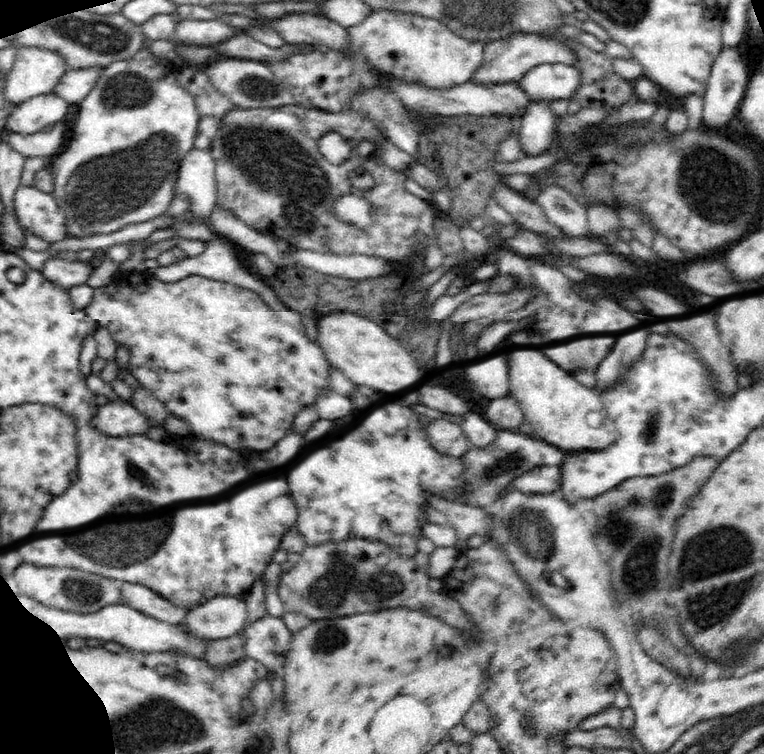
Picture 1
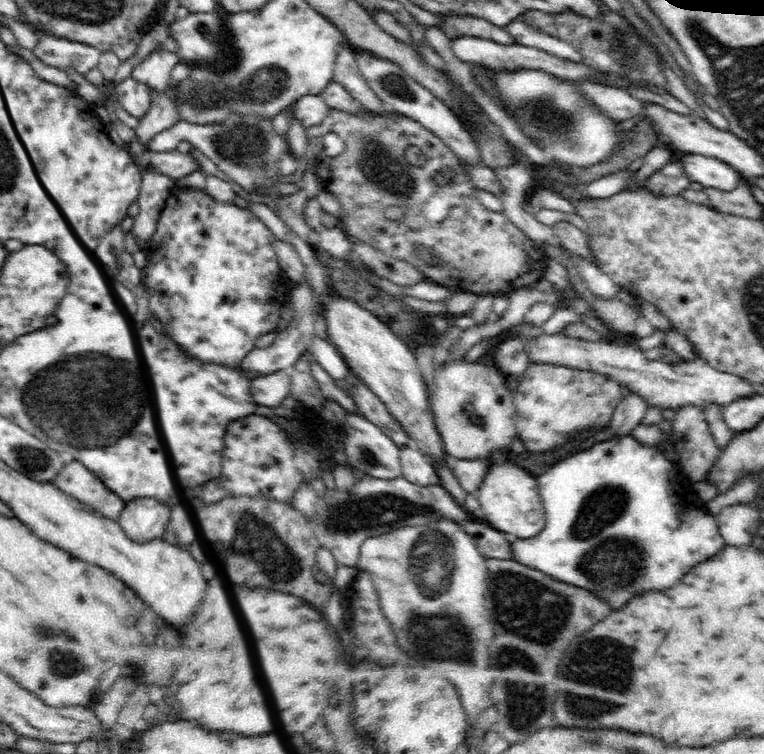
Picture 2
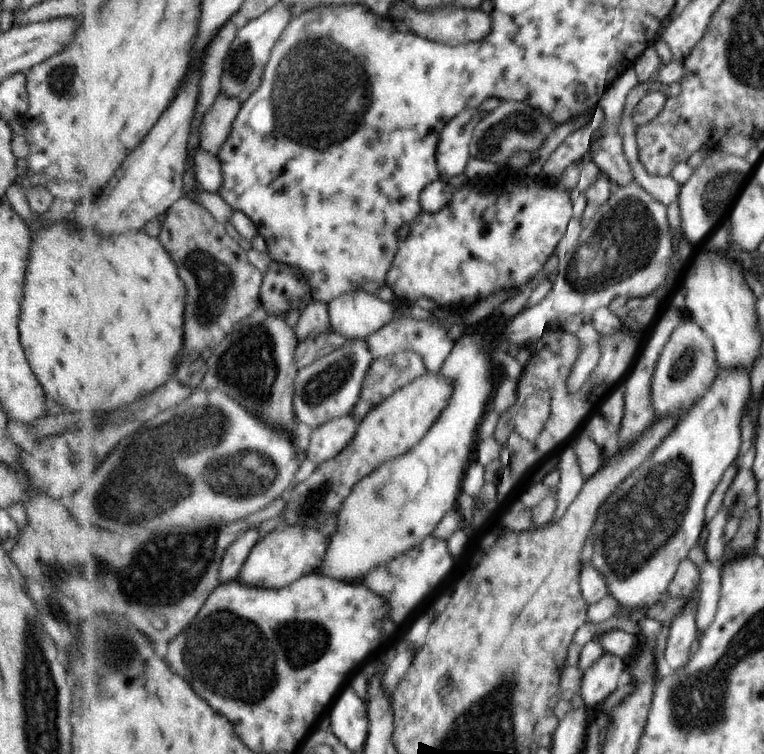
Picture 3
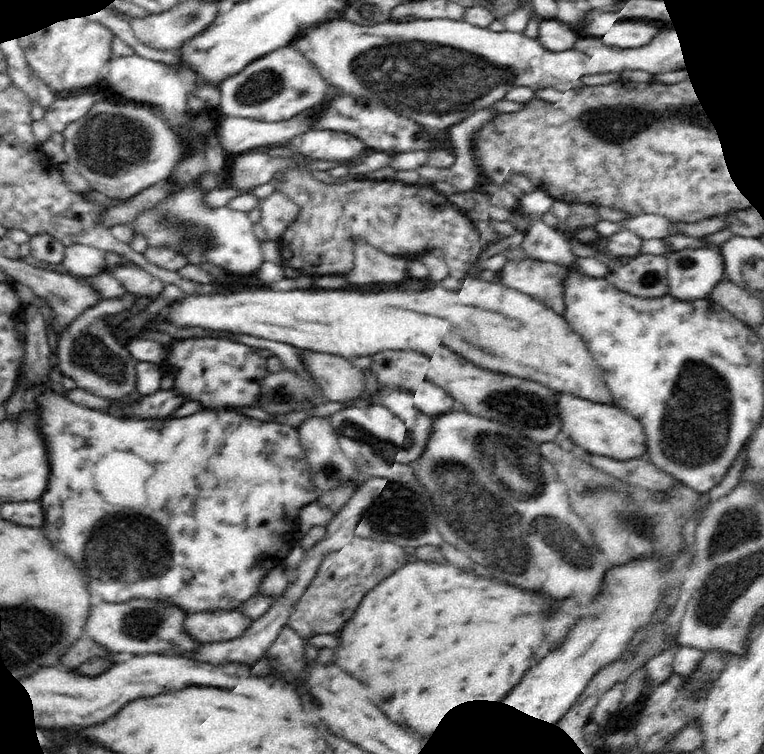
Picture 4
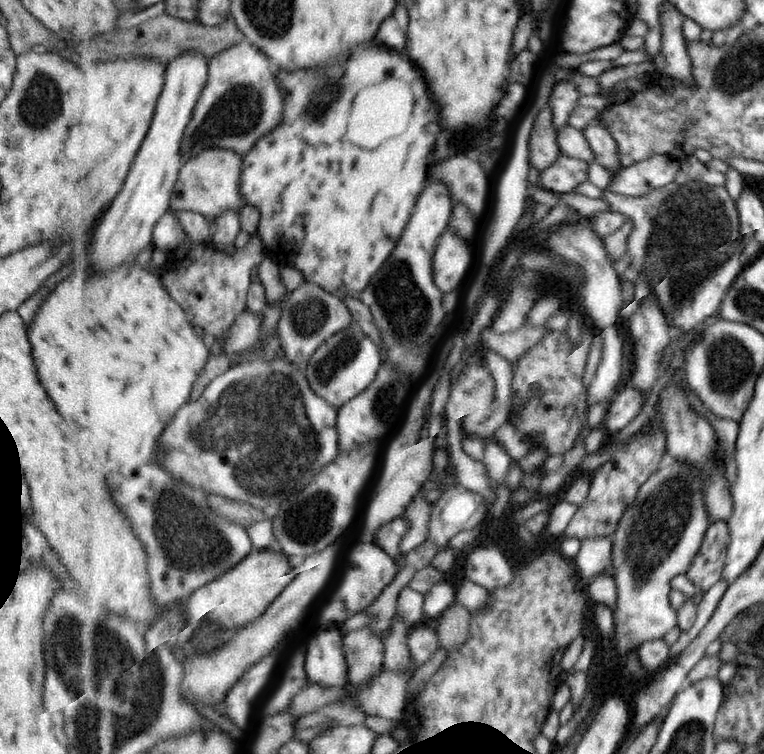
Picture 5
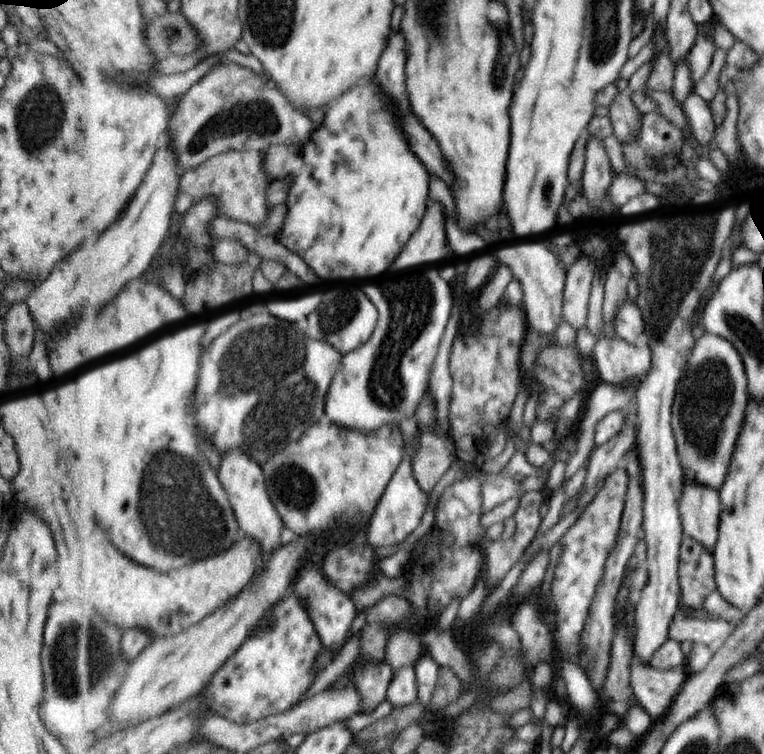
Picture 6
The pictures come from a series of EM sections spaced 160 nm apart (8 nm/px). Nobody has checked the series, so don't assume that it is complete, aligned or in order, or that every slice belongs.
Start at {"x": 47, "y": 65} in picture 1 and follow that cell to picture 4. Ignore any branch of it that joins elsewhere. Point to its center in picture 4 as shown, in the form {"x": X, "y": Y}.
{"x": 66, "y": 51}

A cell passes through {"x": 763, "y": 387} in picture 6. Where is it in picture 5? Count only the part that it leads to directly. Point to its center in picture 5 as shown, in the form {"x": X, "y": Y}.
{"x": 756, "y": 301}

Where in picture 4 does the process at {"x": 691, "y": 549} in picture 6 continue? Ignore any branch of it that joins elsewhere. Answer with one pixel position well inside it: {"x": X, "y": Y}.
{"x": 422, "y": 7}

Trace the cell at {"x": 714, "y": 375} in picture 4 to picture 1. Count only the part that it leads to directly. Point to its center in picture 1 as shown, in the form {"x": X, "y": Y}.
{"x": 667, "y": 409}

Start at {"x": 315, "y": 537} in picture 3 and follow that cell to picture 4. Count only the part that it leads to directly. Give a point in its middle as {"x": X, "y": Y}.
{"x": 599, "y": 427}

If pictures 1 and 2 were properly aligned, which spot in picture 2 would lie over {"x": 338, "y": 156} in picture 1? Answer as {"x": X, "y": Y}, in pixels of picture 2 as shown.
{"x": 432, "y": 161}

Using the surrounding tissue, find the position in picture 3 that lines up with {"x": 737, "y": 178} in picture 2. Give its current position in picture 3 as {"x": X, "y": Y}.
{"x": 600, "y": 686}

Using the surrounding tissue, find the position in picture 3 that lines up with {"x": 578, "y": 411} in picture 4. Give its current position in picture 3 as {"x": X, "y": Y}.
{"x": 284, "y": 558}

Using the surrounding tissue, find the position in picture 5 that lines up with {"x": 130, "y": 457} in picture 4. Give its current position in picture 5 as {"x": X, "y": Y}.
{"x": 403, "y": 128}

